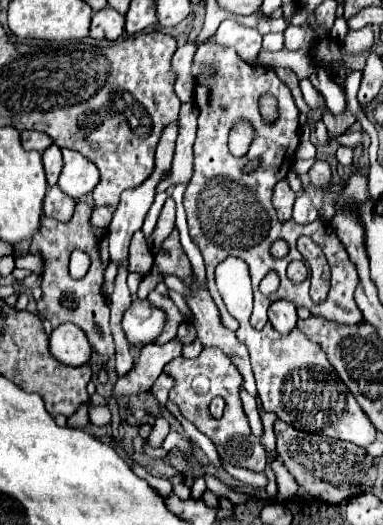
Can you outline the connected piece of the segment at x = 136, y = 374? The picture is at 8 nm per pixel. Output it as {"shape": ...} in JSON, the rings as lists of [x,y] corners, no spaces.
{"shape":[[[173,339],[165,345],[143,347],[137,353],[133,369],[127,375],[119,377],[119,381],[115,385],[115,397],[149,391],[155,385],[157,377],[163,373],[165,363],[181,357],[181,347],[183,347],[181,341],[177,341],[177,339]]]}

